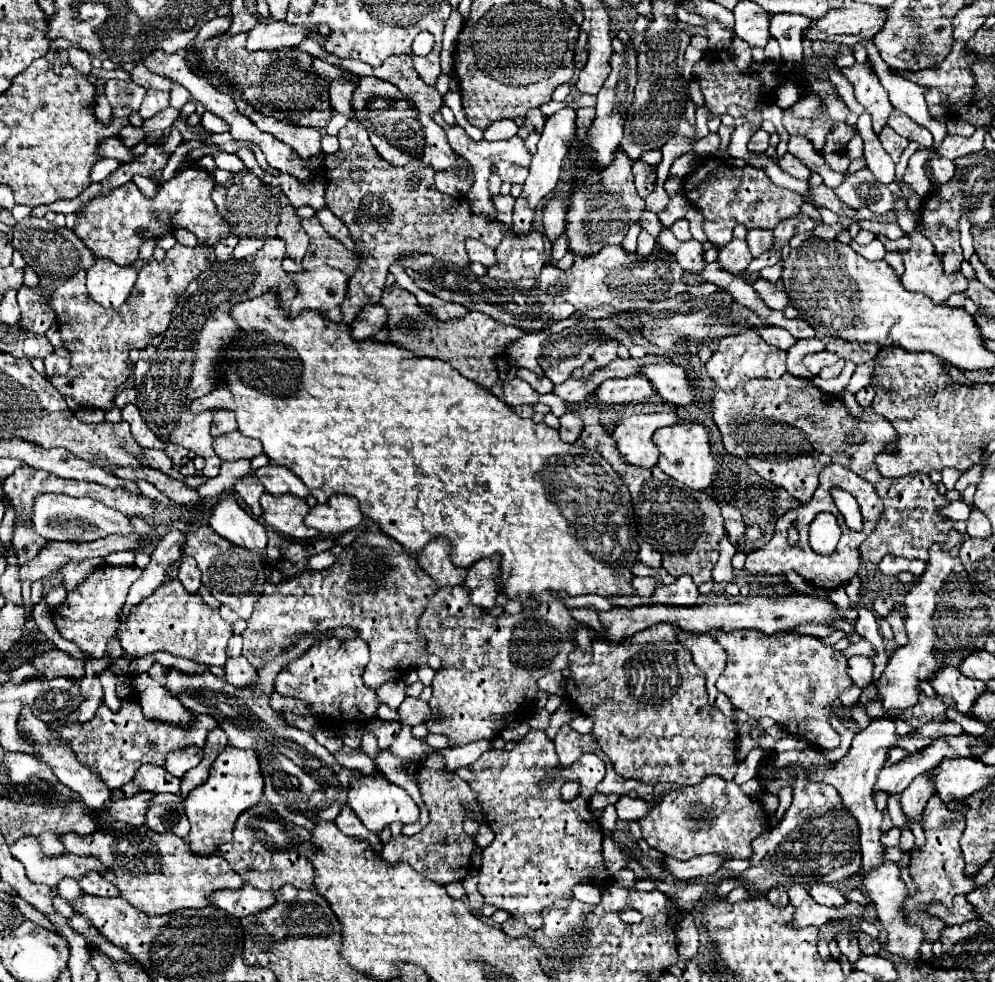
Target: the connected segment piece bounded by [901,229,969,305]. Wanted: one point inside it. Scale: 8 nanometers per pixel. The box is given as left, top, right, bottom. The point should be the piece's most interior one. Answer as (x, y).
(923, 272)

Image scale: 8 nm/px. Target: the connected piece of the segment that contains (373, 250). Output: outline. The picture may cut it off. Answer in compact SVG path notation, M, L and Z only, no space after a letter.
M349 121L341 131L339 131L339 151L325 155L323 161L323 175L327 181L327 207L349 227L351 237L357 243L357 249L361 253L361 265L355 271L355 275L349 279L347 287L347 297L343 307L335 307L327 313L325 317L331 317L331 321L343 321L351 323L355 315L365 307L365 305L375 305L379 303L379 295L385 289L385 273L393 265L393 261L411 255L411 253L429 253L429 255L439 255L439 261L455 263L455 265L467 265L469 257L465 251L465 241L477 239L483 241L487 247L495 249L501 239L503 239L503 229L501 221L489 223L477 215L471 213L469 203L465 197L451 197L445 193L439 193L433 185L433 175L435 171L427 165L407 165L407 167L395 167L387 163L377 149L371 145L367 129L359 121Z

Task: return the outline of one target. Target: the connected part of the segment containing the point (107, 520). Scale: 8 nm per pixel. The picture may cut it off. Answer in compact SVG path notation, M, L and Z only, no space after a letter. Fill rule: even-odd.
M41 495L35 499L35 507L33 507L33 525L35 531L49 541L77 541L77 543L85 543L85 541L93 541L99 537L107 537L107 535L125 535L131 533L131 523L129 517L123 515L121 511L109 509L107 505L93 501L93 499L77 499L77 497L67 497L67 495Z

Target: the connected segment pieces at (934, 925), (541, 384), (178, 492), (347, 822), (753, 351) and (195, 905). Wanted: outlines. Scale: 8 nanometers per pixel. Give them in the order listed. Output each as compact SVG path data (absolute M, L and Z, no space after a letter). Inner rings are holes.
M931 795L931 801L927 801L927 807L921 815L921 825L925 831L925 845L923 847L913 847L911 849L911 861L909 861L909 873L911 879L917 885L917 893L913 897L907 897L905 909L907 909L907 919L911 923L917 923L925 931L925 947L921 947L921 957L923 961L931 961L934 955L934 964L942 966L942 945L939 941L939 933L945 927L945 921L939 917L931 917L927 909L931 903L941 903L947 909L951 909L951 901L955 895L965 895L971 893L975 887L975 877L967 877L963 873L963 853L959 847L959 839L963 835L963 813L959 811L949 811L943 801L939 801L939 795ZM931 943L933 943L933 953L931 953Z
M523 369L523 371L517 371L517 377L519 379L523 379L523 381L527 381L537 393L551 393L551 389L553 389L553 383L551 381L547 381L547 377L537 377L535 373L531 373L529 369Z
M121 467L121 469L115 471L115 475L121 477L121 479L129 479L129 481L145 479L145 481L153 483L161 493L165 493L171 501L181 503L181 505L191 505L191 503L197 503L199 501L195 489L191 489L183 481L171 479L169 475L165 475L165 473L157 471L157 469L151 469L151 467L141 467L141 469Z
M343 805L343 811L339 813L339 817L335 819L335 825L349 837L355 837L355 839L363 839L363 841L369 841L369 845L373 845L373 851L379 853L383 843L379 841L379 837L371 831L365 829L365 825L359 821L359 817L355 817L355 811L349 807L349 805Z
M753 329L735 335L735 337L723 337L723 341L717 343L717 349L713 351L713 355L709 357L709 361L705 363L709 377L715 381L715 385L723 391L731 391L739 385L743 385L743 381L751 381L751 379L779 379L787 367L785 367L785 351L775 349L773 345L767 345L759 333L755 333Z
M123 823L111 825L111 831L95 831L87 837L65 835L67 849L83 857L99 859L107 871L103 873L117 889L121 897L147 915L165 915L177 909L199 909L211 905L207 897L221 889L241 889L243 879L229 863L219 855L195 855L189 845L171 833L157 835L147 825L129 827Z

